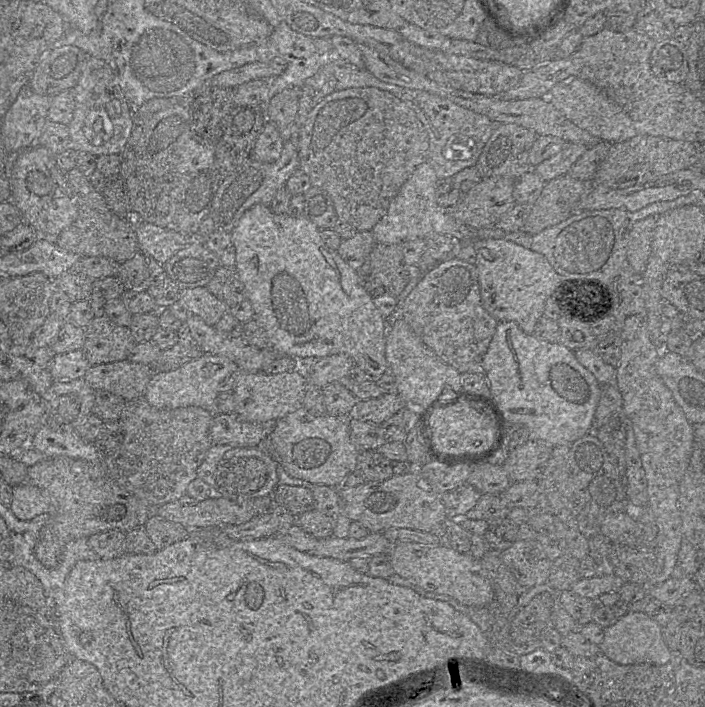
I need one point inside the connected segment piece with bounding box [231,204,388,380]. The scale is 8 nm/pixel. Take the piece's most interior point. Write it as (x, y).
(308, 299)

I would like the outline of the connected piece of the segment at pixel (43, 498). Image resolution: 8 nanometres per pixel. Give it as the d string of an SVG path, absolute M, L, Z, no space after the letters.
M28 481L13 487L9 507L22 521L30 521L45 513L51 514L51 502L47 494Z

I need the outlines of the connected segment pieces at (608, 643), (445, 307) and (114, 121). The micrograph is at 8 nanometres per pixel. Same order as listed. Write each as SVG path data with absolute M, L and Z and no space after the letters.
M629 611L623 617L618 618L613 625L604 628L604 639L599 645L599 648L600 653L620 665L651 664L661 666L671 662L674 658L674 653L668 648L664 641L663 627L643 611Z
M451 258L426 271L402 302L402 318L444 363L459 373L484 375L482 358L499 322L482 305L475 264Z
M89 57L74 87L74 117L69 124L70 148L95 156L123 152L135 125L135 113L125 98L111 66L98 57Z

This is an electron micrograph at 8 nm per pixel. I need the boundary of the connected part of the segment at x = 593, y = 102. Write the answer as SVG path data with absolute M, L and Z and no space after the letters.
M571 78L560 82L551 89L547 98L567 119L600 141L618 143L638 135L627 112L589 81Z

